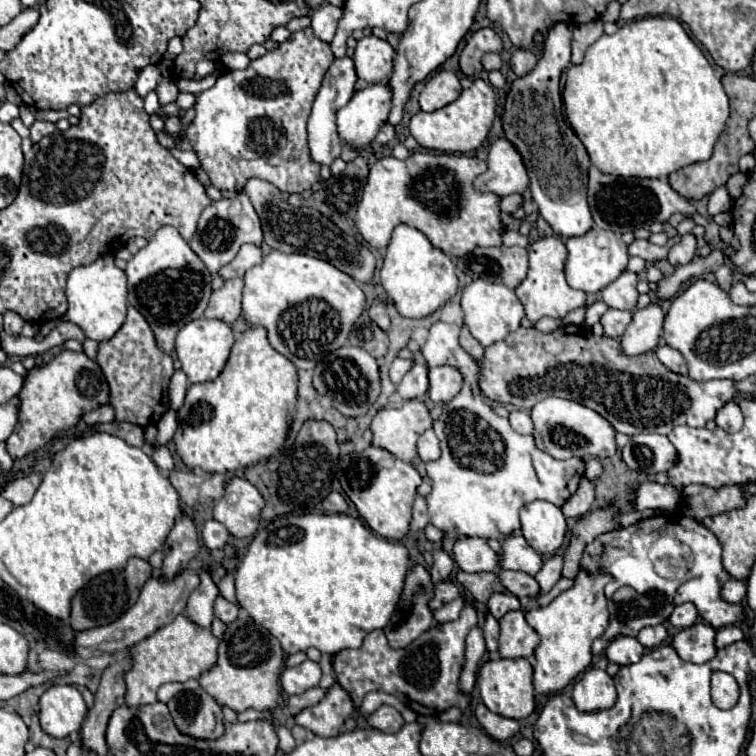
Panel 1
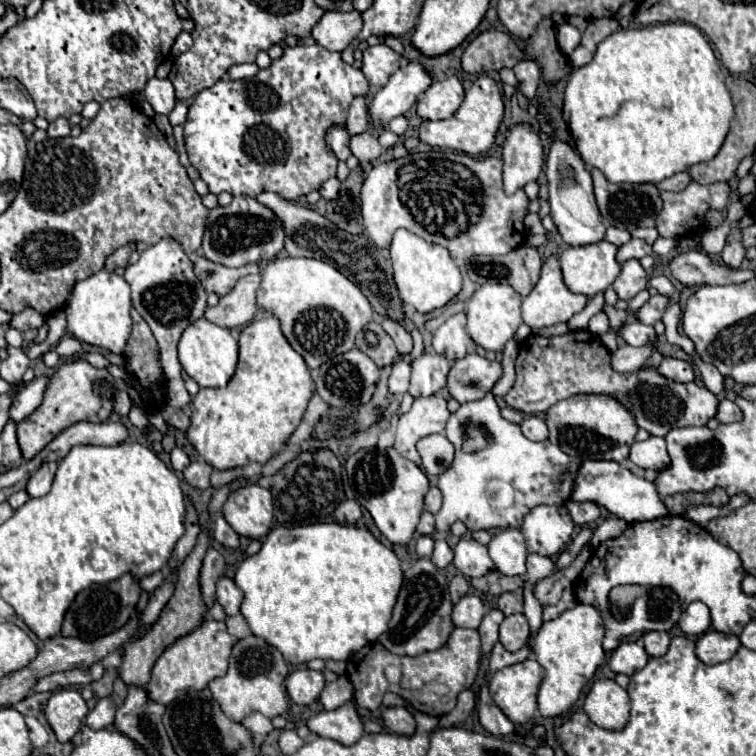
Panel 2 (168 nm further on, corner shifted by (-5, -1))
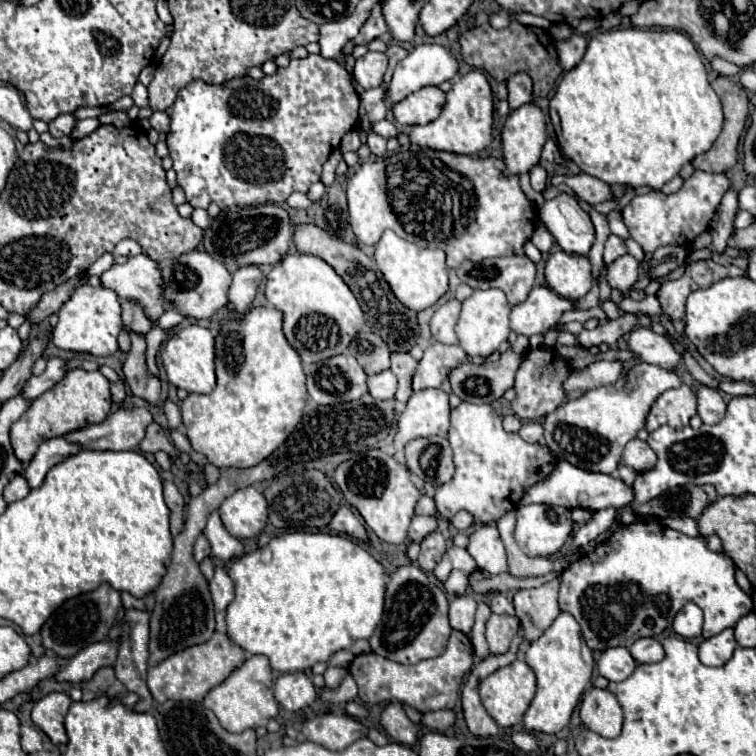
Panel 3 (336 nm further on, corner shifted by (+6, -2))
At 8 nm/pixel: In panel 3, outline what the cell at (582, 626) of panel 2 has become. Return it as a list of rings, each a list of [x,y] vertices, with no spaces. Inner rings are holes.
[[[560,613],[556,621],[544,631],[544,635],[526,647],[524,659],[534,669],[538,679],[538,691],[524,715],[524,729],[528,733],[558,733],[570,723],[572,711],[590,683],[594,669],[592,651],[588,649],[576,619],[570,613]]]

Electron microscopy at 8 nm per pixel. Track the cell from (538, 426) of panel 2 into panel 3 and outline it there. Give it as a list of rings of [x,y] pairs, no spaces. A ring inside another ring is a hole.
[[[526,423],[526,425],[522,425],[518,435],[528,443],[540,443],[544,437],[544,429],[540,423]]]

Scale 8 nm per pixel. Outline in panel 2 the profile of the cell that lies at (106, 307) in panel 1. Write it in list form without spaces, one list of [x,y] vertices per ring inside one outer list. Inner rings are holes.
[[[103,268],[97,274],[81,280],[75,284],[71,300],[67,302],[67,334],[75,336],[81,342],[99,346],[103,350],[121,354],[127,338],[131,334],[131,298],[129,298],[129,284],[123,276]]]

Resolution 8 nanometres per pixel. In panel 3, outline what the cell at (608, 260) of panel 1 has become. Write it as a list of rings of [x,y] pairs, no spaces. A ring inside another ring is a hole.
[[[558,251],[546,261],[546,285],[560,297],[578,301],[592,287],[592,267],[588,257]]]

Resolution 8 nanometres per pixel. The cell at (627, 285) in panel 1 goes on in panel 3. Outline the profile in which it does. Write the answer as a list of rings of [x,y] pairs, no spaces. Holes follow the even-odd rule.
[[[632,255],[618,257],[612,265],[608,265],[608,283],[612,289],[620,289],[622,293],[628,293],[630,287],[638,279],[638,261]]]

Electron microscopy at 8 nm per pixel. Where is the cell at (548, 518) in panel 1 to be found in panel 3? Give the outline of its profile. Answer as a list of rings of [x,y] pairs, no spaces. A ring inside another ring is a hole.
[[[526,505],[518,509],[516,543],[528,557],[558,553],[572,533],[570,511],[560,505]]]

